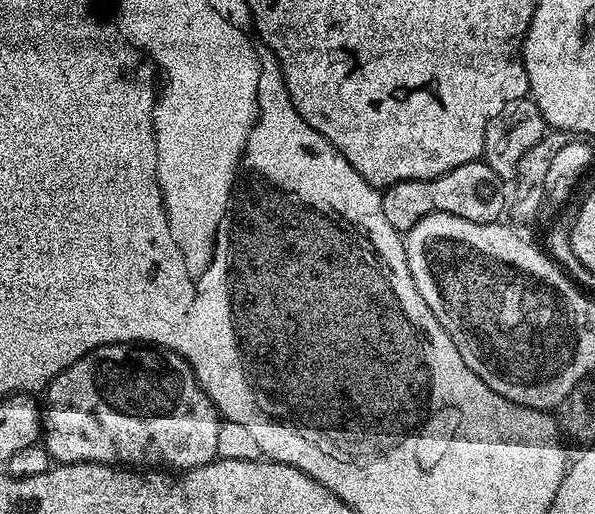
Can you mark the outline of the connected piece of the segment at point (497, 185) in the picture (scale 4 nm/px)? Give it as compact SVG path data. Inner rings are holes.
M483 161L459 165L434 179L408 179L381 191L383 217L391 229L402 233L431 213L451 213L476 223L496 223L507 211L507 183ZM502 214L502 216L501 216Z

